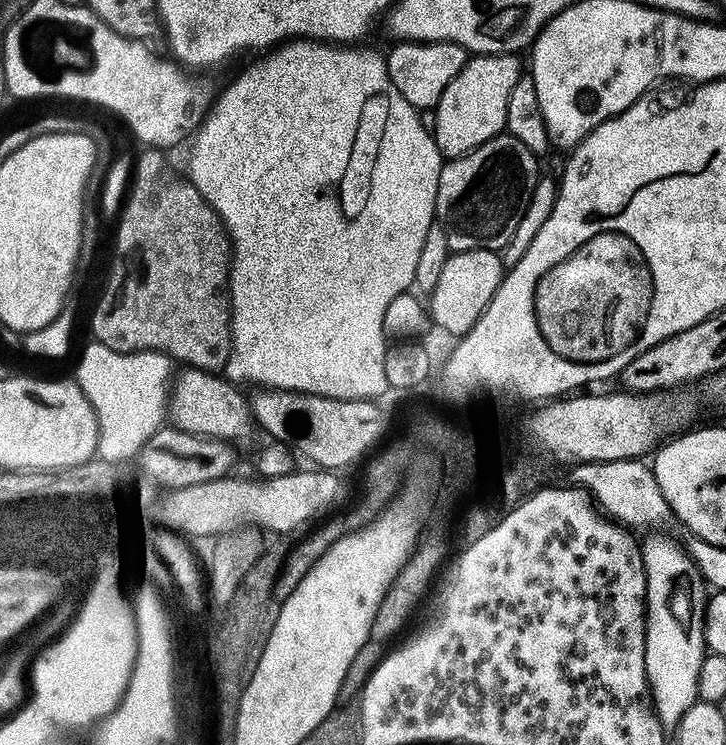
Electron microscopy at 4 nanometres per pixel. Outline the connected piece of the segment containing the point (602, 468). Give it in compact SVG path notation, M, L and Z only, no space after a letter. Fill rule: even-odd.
M643 459L607 460L601 464L577 464L571 469L577 485L583 486L593 501L611 519L629 529L644 528L647 524L656 524L670 516L670 509L662 490L656 481L656 475Z

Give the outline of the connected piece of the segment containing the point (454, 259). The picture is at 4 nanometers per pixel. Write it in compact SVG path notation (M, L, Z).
M483 248L449 255L446 266L442 266L442 275L438 277L438 286L434 286L430 297L431 323L442 331L449 332L452 338L459 338L475 326L486 306L494 298L498 286L504 281L505 266L499 251Z

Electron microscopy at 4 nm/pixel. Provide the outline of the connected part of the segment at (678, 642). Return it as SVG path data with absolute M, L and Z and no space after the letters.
M652 536L643 541L646 570L644 599L646 626L646 678L652 707L665 729L675 729L682 714L698 700L698 674L706 655L704 609L706 581L691 556L668 536Z

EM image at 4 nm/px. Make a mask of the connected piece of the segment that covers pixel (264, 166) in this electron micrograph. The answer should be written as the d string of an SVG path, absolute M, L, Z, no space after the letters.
M297 38L265 51L259 58L253 59L256 61L249 68L242 69L225 86L224 93L221 96L219 93L215 97L210 111L201 120L200 127L196 129L191 137L192 153L188 156L187 179L191 180L192 185L200 191L204 201L220 215L220 221L224 223L224 228L228 231L228 239L230 241L228 283L230 285L232 355L234 358L228 362L226 376L227 379L233 382L245 380L248 384L260 384L256 386L264 390L278 388L281 392L309 392L310 394L318 394L326 398L338 398L339 400L370 400L380 398L383 392L387 393L389 391L389 386L386 382L386 366L384 365L386 337L383 332L383 318L385 317L386 306L389 306L390 302L394 301L394 298L398 297L398 295L407 293L412 288L414 270L418 267L419 256L422 255L422 241L426 239L426 230L430 230L430 226L436 220L436 195L438 194L438 178L440 177L440 169L442 167L442 157L436 145L435 135L428 132L426 126L422 126L419 111L412 108L410 102L406 102L406 98L402 98L402 94L398 94L398 86L394 86L394 82L388 73L387 59L381 53L379 56L378 53L371 52L368 48L360 47L364 46L341 46L323 40Z

